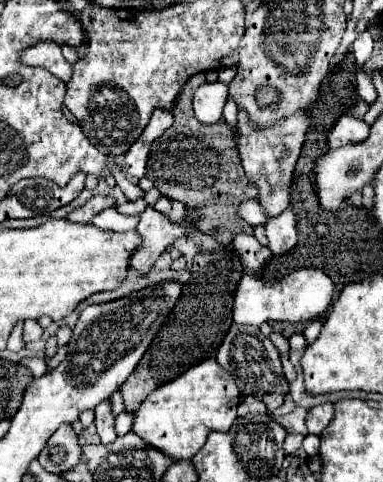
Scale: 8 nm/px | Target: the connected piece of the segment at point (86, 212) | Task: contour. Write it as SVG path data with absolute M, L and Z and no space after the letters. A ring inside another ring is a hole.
M83 205L83 207L73 209L73 211L67 215L67 221L71 221L71 223L83 223L83 225L89 225L89 223L91 223L91 219L93 219L95 215L97 215L97 213L95 213L95 209L93 209L91 205Z

